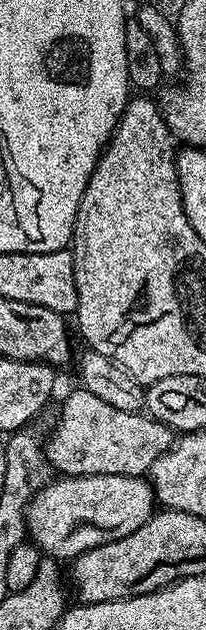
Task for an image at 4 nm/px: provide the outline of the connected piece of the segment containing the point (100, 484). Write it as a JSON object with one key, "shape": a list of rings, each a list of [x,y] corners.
{"shape":[[[92,474],[91,476],[62,476],[51,479],[30,499],[26,508],[26,530],[29,539],[43,553],[49,554],[55,561],[73,561],[75,556],[84,554],[96,546],[104,546],[116,538],[140,530],[156,511],[154,488],[149,479],[140,476],[121,476],[120,474]]]}

